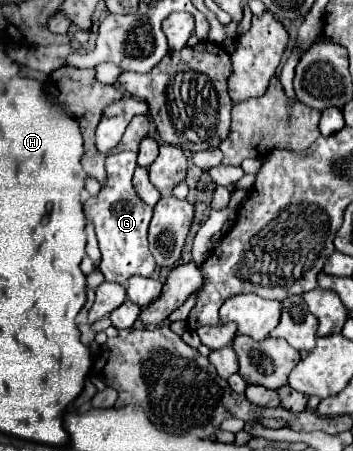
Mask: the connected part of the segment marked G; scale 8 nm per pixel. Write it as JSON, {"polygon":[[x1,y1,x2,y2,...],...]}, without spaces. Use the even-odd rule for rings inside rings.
{"polygon":[[123,151,107,155,107,185,99,191,97,197,83,201,83,211,89,223,95,227,95,235,101,249,99,269,105,275,105,281,125,285,129,277,151,277,155,271,155,259,147,247,147,227,153,215,153,209,145,205,131,185,133,171,137,167,137,153]]}

